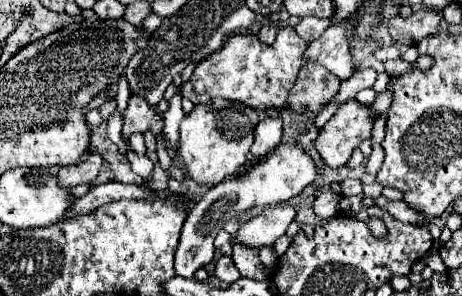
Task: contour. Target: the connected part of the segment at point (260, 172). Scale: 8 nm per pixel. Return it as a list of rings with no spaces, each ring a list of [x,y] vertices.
[[[277,145],[267,157],[263,157],[259,163],[255,163],[241,175],[211,187],[203,195],[203,199],[191,207],[187,215],[187,221],[181,231],[179,247],[175,251],[175,273],[191,279],[197,269],[211,263],[215,253],[213,243],[219,229],[237,213],[243,213],[255,205],[267,207],[267,205],[289,201],[291,197],[299,195],[315,177],[317,177],[317,169],[313,165],[313,159],[307,153],[303,153],[299,145]]]

